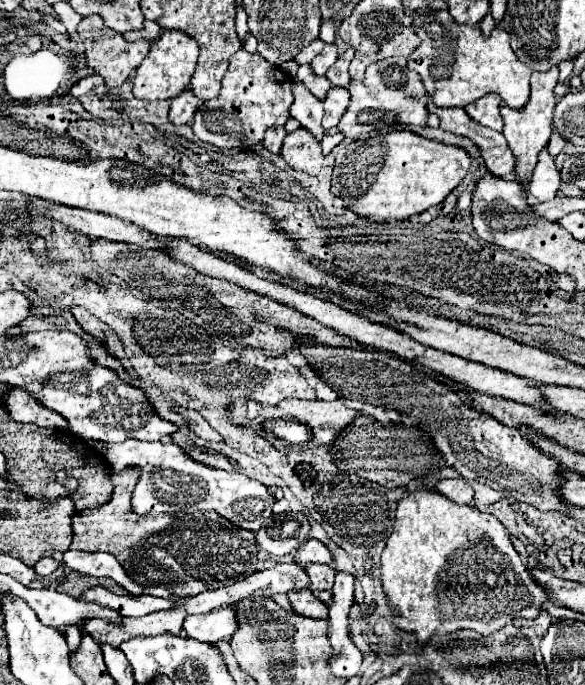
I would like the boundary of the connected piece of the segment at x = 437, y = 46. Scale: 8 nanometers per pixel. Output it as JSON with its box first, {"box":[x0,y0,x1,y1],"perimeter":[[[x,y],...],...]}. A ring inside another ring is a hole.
{"box":[409,10,533,110],"perimeter":[[[415,10],[413,14],[415,20],[425,26],[417,26],[415,22],[415,30],[423,36],[423,40],[421,46],[409,56],[409,70],[423,78],[425,90],[431,94],[437,108],[465,108],[491,92],[499,94],[509,108],[521,110],[527,104],[529,78],[533,70],[515,58],[503,28],[495,28],[491,38],[483,38],[483,34],[479,34],[479,26],[457,26],[447,10]]]}

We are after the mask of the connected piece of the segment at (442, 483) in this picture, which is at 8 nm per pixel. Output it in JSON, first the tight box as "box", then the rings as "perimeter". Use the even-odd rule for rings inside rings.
{"box":[433,478,473,504],"perimeter":[[[457,478],[457,480],[439,480],[433,486],[435,492],[443,494],[445,498],[457,502],[457,504],[471,504],[473,502],[473,488],[469,486],[469,482],[465,478]]]}

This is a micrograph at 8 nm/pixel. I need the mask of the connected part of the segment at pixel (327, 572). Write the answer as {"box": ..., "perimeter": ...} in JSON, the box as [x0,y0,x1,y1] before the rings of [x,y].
{"box":[305,564,335,592],"perimeter":[[[311,564],[305,566],[305,572],[309,574],[311,580],[311,590],[313,592],[321,592],[321,590],[331,590],[333,588],[333,578],[335,578],[335,570],[327,564]]]}

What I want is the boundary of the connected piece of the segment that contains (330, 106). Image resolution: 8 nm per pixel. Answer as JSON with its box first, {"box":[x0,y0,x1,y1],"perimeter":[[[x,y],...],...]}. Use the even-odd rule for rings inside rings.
{"box":[323,88,351,130],"perimeter":[[[331,88],[327,98],[323,100],[323,106],[325,106],[325,116],[323,116],[323,128],[329,130],[329,128],[335,128],[341,120],[341,116],[345,114],[347,106],[349,106],[349,100],[351,100],[351,94],[349,90],[343,90],[343,88]]]}

